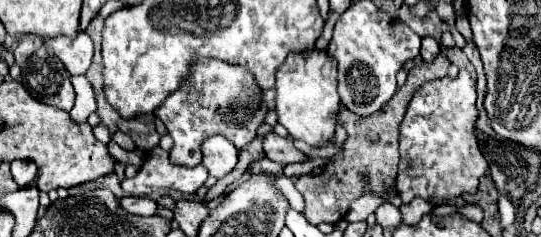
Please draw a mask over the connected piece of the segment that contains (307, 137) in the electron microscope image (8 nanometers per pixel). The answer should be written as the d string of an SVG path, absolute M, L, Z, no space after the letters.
M305 52L291 54L277 76L277 116L279 122L289 130L291 138L299 138L309 146L327 146L335 136L337 112L339 112L339 94L337 94L337 68L335 60L327 52Z

